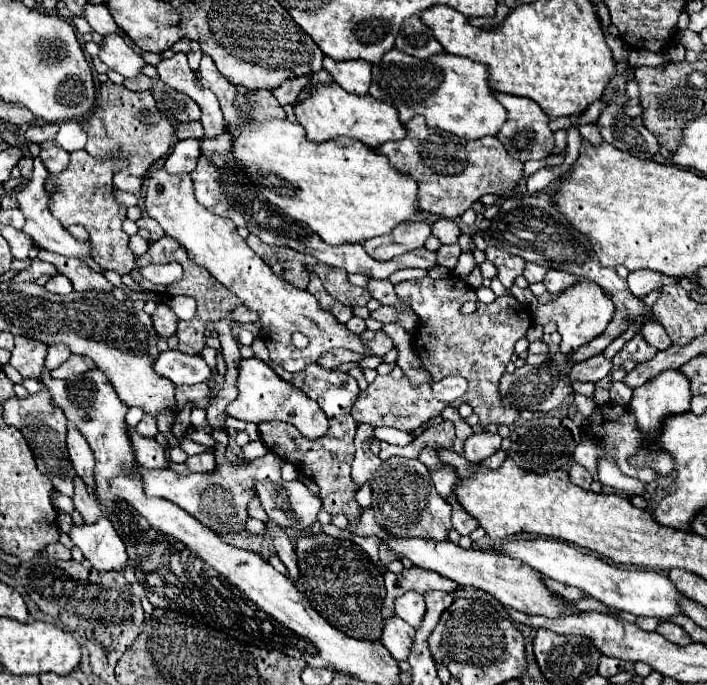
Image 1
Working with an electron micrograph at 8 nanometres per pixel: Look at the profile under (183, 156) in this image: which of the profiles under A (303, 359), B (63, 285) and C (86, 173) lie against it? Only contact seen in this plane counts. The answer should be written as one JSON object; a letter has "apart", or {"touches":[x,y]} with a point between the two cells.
{"A":{"touches":[175,174]},"B":"apart","C":"apart"}

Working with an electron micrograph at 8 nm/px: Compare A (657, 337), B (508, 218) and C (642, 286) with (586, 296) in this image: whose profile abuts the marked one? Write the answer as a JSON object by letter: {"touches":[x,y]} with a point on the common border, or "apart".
{"A":"apart","B":{"touches":[613,314]},"C":"apart"}

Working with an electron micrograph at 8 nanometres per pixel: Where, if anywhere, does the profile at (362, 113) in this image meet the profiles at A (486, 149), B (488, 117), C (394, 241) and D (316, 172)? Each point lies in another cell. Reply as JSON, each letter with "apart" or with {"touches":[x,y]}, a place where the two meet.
{"A":{"touches":[395,139]},"B":{"touches":[388,104]},"C":"apart","D":{"touches":[334,138]}}

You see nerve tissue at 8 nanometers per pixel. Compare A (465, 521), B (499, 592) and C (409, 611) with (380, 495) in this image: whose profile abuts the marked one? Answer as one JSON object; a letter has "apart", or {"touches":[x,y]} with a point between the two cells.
{"A":{"touches":[451,513]},"B":{"touches":[400,537]},"C":"apart"}

